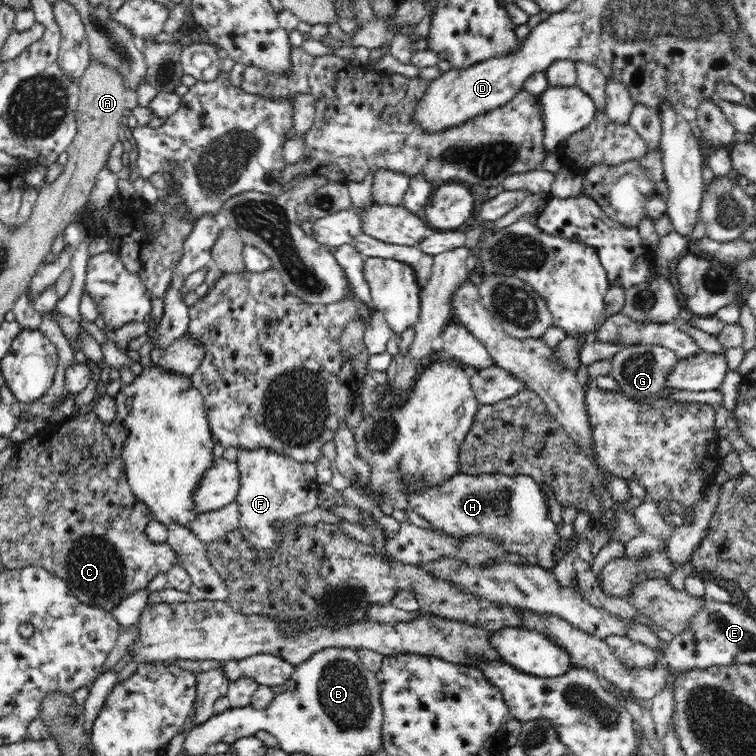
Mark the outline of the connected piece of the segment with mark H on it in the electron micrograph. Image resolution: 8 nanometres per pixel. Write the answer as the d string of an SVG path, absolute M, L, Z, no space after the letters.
M458 472L441 483L410 489L406 498L408 509L426 519L433 529L460 537L482 533L498 539L504 545L506 554L524 555L529 559L528 564L554 568L550 557L559 539L556 524L548 518L546 492L530 476L470 476Z

